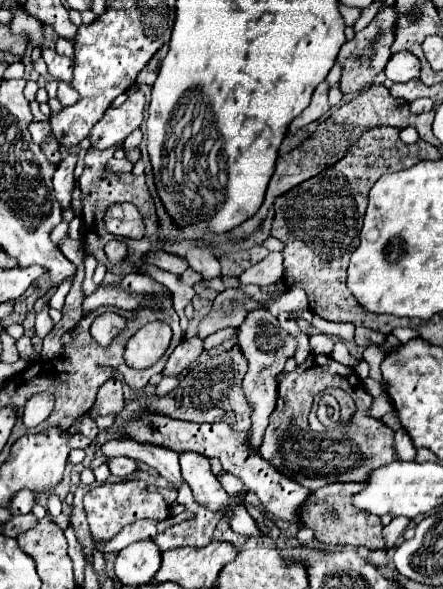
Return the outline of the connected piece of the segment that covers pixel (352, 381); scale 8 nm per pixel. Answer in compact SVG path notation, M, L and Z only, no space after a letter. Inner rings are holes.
M309 354L307 360L299 364L291 374L281 372L277 376L277 382L279 382L279 398L271 414L271 424L265 430L259 454L263 460L271 462L283 476L295 480L307 490L317 490L333 482L363 482L369 470L375 470L377 466L397 460L391 448L393 430L385 426L381 420L371 418L367 414L373 396L363 388L363 382L357 378L353 368L333 360L327 354ZM333 386L349 392L357 404L355 424L347 440L315 434L307 424L307 414L313 406L315 394ZM343 444L347 444L351 452L343 452Z

